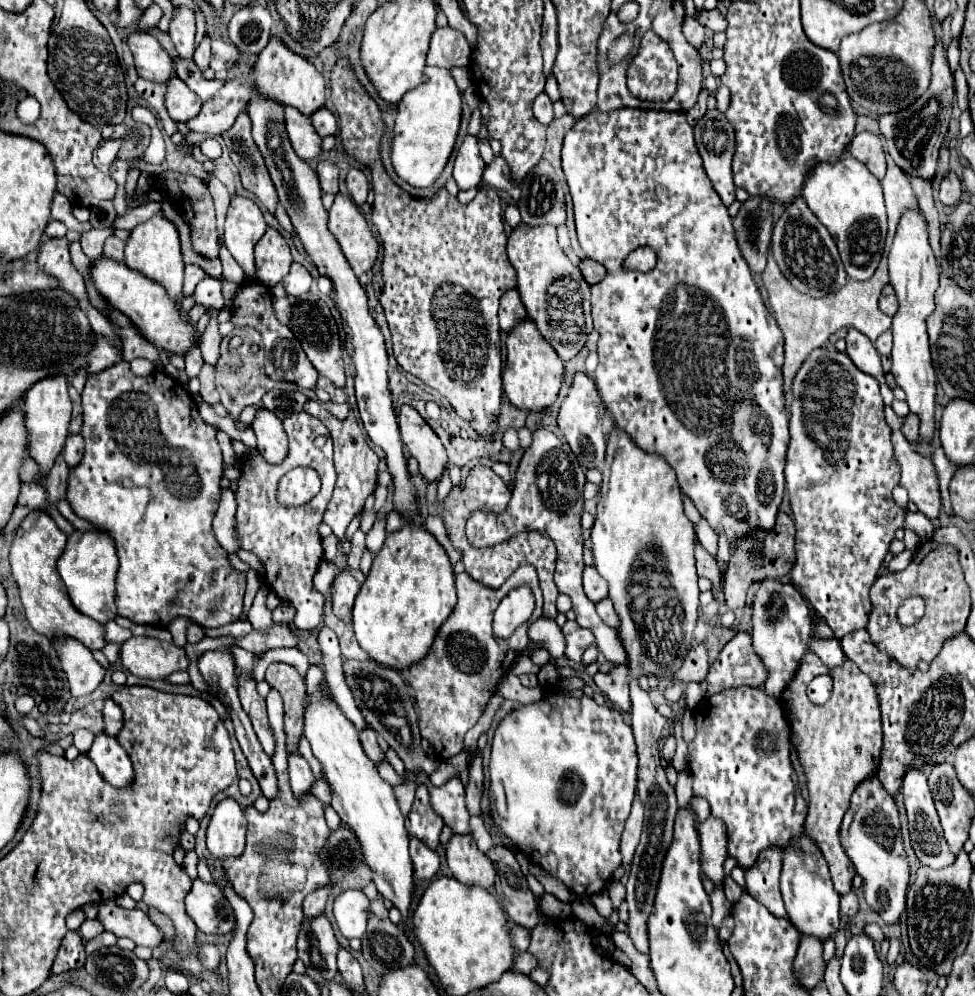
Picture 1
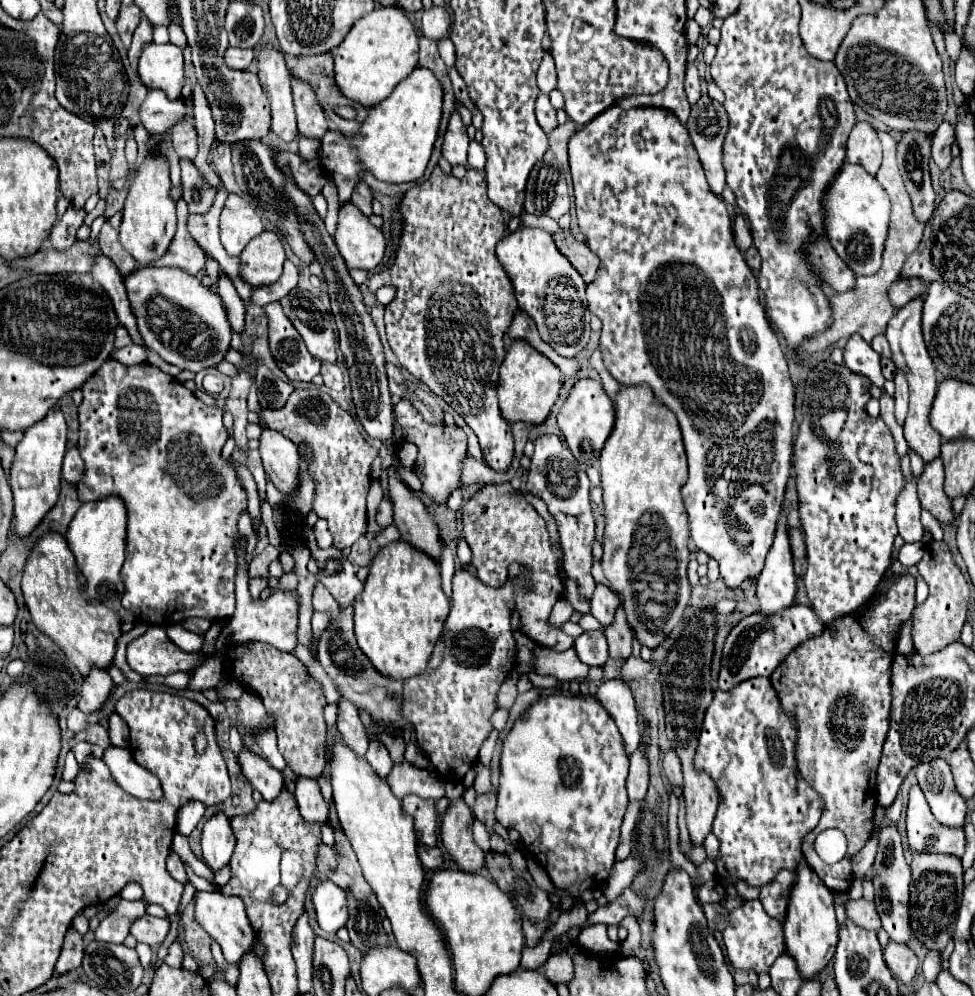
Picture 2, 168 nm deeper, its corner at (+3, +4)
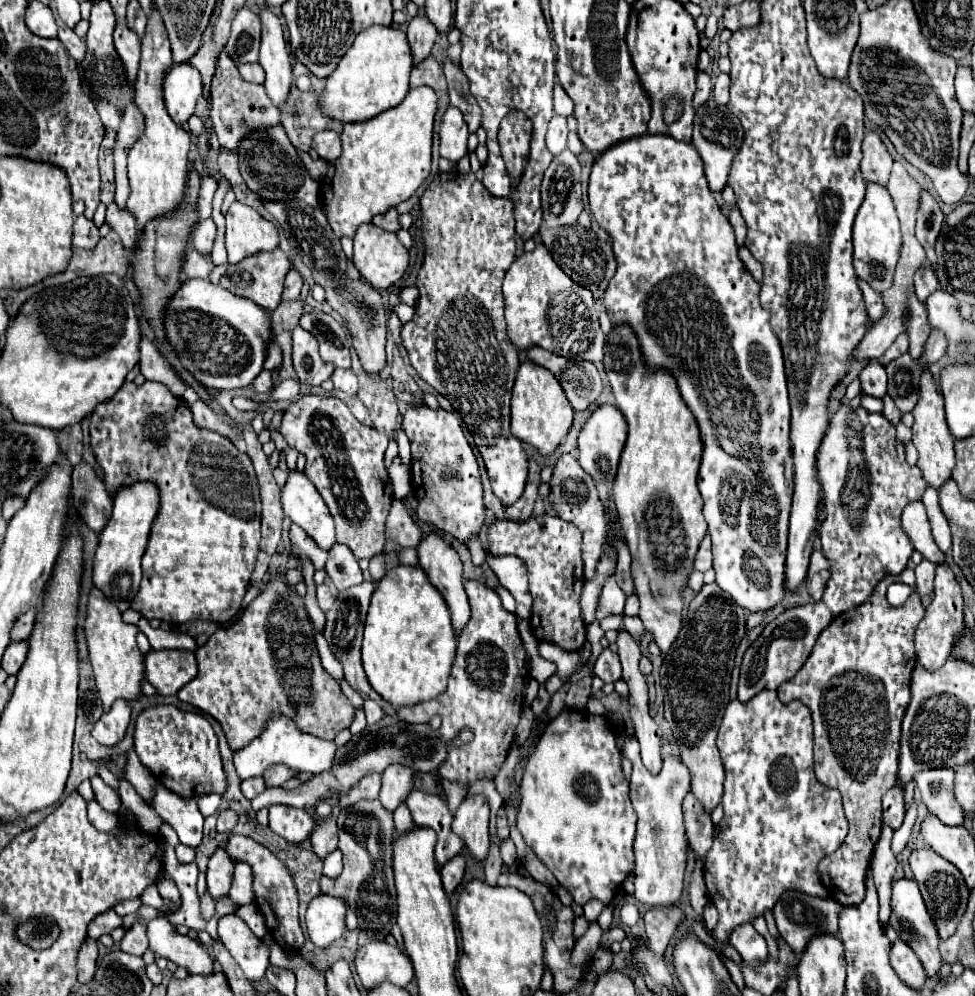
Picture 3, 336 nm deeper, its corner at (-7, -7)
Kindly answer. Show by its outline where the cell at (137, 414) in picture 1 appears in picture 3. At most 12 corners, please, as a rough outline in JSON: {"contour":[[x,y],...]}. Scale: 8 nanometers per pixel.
{"contour":[[162,387],[90,417],[108,491],[160,513],[132,609],[222,623],[260,541],[252,461]]}

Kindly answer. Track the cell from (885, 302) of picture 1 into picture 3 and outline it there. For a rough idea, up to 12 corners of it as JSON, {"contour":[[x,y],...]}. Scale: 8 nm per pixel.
{"contour":[[932,267],[914,273],[914,289],[920,301],[938,289]]}

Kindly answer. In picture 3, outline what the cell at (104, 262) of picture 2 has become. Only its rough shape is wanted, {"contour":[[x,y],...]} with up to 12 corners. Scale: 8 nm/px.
{"contour":[[142,337],[140,373],[180,397],[186,385],[162,359],[156,343]]}

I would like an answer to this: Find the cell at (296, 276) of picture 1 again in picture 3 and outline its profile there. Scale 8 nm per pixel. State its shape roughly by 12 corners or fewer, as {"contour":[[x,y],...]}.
{"contour":[[290,269],[284,283],[282,299],[298,299],[302,277]]}

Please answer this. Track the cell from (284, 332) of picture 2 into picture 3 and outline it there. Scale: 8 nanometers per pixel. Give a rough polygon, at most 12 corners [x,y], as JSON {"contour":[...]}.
{"contour":[[296,327],[294,369],[302,383],[318,387],[334,365],[322,361],[318,341]]}

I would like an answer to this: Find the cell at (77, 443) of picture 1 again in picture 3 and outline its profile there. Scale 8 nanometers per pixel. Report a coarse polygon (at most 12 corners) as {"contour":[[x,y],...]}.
{"contour":[[88,463],[72,471],[84,523],[100,533],[112,499]]}

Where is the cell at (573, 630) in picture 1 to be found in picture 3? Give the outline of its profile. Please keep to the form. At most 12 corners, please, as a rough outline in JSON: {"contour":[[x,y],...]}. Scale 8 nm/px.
{"contour":[[604,649],[594,665],[594,675],[604,683],[622,677],[618,655]]}

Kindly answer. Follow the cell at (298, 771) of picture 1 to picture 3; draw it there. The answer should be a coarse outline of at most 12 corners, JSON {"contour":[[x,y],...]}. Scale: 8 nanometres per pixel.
{"contour":[[334,815],[316,823],[312,851],[326,859],[338,849]]}

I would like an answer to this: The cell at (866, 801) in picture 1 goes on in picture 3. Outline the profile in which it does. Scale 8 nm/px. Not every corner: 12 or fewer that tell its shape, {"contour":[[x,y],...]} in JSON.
{"contour":[[912,879],[892,887],[890,925],[934,977],[942,967],[934,919]]}

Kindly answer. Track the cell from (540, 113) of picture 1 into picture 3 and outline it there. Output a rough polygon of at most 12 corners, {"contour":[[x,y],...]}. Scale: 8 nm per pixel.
{"contour":[[554,115],[546,145],[552,155],[566,149],[566,117]]}

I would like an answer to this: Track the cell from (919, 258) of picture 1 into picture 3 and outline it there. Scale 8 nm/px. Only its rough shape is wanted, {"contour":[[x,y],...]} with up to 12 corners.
{"contour":[[930,373],[914,407],[912,443],[930,487],[950,479],[956,457],[942,395]]}

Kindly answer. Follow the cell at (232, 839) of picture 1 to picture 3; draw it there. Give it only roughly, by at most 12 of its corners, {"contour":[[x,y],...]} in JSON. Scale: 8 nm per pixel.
{"contour":[[216,849],[206,871],[212,899],[228,895],[234,865],[224,849]]}

